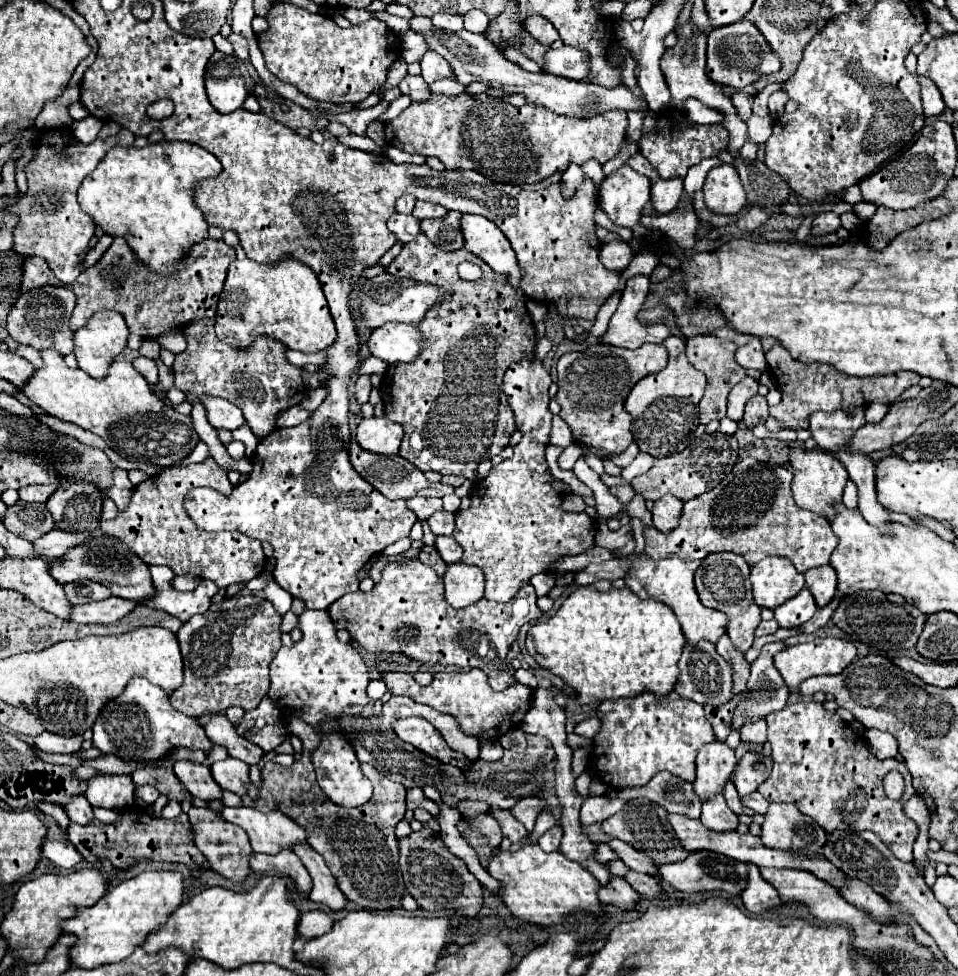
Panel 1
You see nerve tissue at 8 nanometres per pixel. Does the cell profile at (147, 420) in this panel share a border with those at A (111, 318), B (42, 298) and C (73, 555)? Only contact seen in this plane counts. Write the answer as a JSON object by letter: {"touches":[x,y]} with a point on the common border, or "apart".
{"A":{"touches":[94,377]},"B":{"touches":[54,350]},"C":"apart"}

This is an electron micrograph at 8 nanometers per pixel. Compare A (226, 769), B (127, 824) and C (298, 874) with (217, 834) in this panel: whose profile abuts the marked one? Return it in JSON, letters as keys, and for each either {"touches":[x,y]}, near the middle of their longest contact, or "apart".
{"A":"apart","B":{"touches":[194,841]},"C":{"touches":[248,862]}}

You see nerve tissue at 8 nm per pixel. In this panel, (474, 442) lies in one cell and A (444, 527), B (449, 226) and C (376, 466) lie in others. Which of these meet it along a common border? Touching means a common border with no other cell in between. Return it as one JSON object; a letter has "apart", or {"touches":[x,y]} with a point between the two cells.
{"A":"apart","B":{"touches":[437,246]},"C":{"touches":[411,463]}}

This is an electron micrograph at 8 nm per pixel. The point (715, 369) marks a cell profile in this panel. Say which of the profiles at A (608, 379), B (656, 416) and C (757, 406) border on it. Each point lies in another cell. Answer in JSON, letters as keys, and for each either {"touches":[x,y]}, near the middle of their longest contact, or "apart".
{"A":"apart","B":{"touches":[699,371]},"C":"apart"}

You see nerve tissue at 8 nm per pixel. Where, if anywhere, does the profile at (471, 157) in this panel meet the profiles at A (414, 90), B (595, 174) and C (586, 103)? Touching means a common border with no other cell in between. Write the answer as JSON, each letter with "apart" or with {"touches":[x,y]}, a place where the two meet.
{"A":{"touches":[423,101]},"B":{"touches":[594,160]},"C":{"touches":[572,115]}}

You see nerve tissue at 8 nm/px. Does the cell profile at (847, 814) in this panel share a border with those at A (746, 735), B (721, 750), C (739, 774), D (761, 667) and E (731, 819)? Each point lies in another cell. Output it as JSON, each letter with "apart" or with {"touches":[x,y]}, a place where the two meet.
{"A":{"touches":[766,729]},"B":"apart","C":{"touches":[769,774]},"D":{"touches":[774,712]},"E":"apart"}

